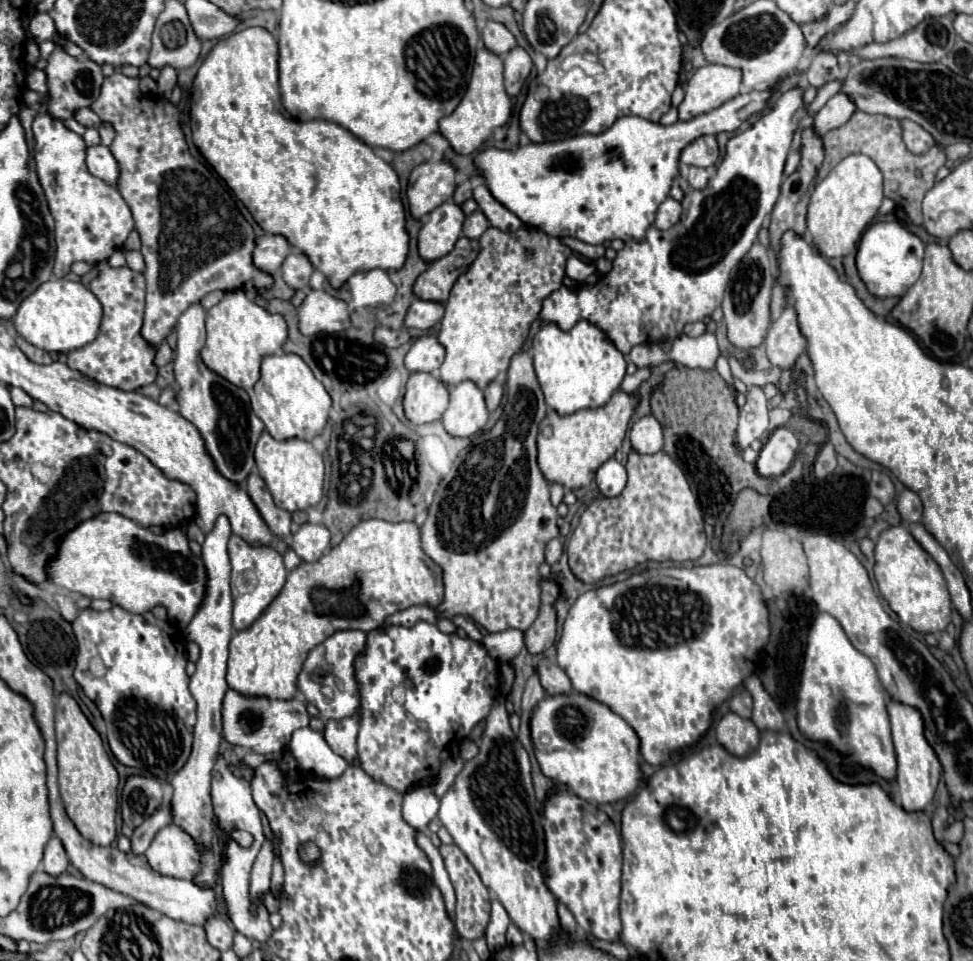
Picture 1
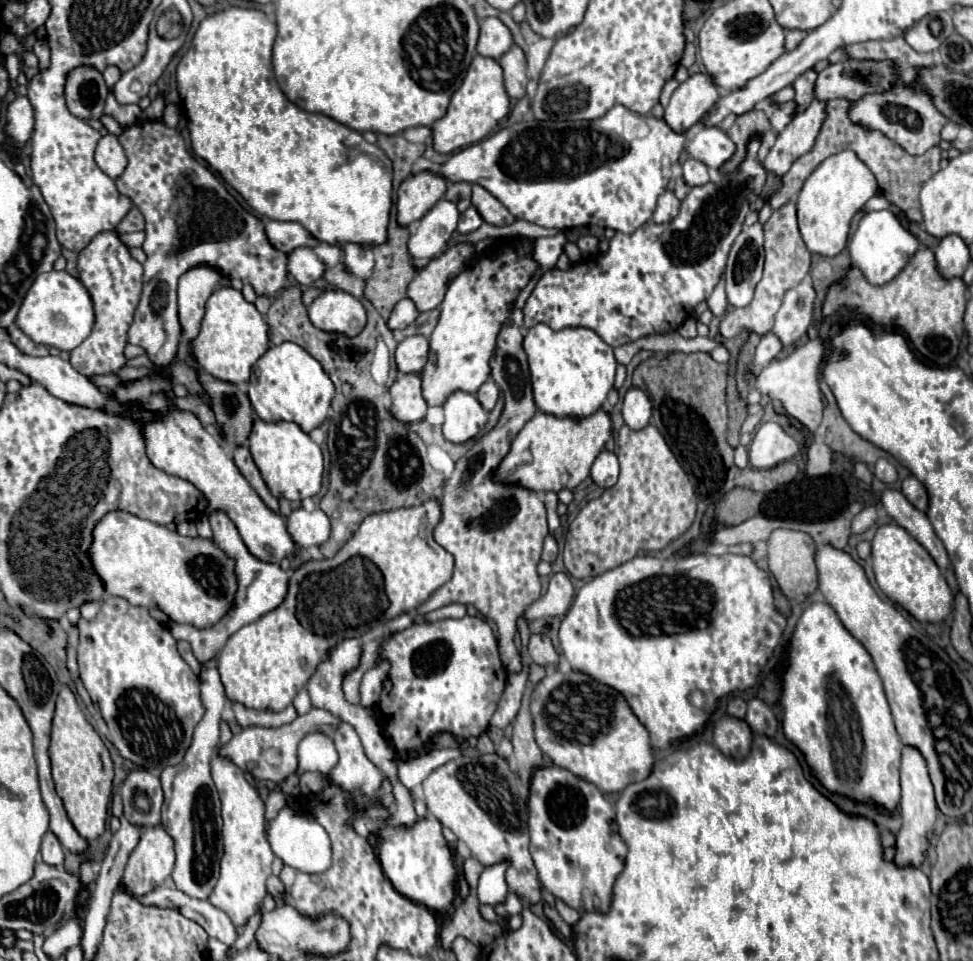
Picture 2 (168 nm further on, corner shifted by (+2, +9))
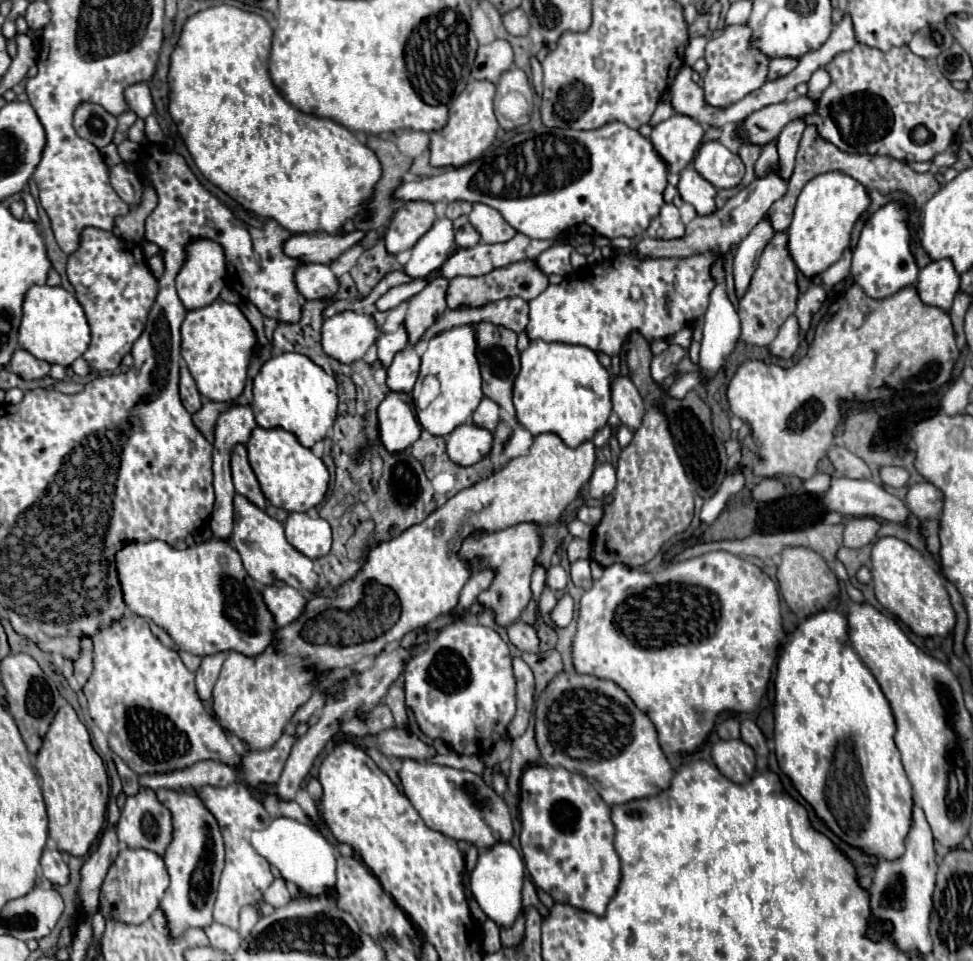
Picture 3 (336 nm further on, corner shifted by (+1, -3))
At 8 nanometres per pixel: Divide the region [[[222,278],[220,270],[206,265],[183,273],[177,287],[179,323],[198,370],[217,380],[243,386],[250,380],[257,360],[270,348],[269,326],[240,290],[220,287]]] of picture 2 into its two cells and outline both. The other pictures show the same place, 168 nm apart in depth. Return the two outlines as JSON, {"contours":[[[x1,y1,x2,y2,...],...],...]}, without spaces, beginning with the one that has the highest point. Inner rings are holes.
{"contours":[[[194,266,179,278,178,317,183,339,190,342,197,336,205,312,205,303,212,292,220,287,220,270,212,266]],[[218,287,207,303,199,332,189,342,195,367,217,380,246,385,257,360,270,348,269,326,255,304,247,302,240,290]]]}

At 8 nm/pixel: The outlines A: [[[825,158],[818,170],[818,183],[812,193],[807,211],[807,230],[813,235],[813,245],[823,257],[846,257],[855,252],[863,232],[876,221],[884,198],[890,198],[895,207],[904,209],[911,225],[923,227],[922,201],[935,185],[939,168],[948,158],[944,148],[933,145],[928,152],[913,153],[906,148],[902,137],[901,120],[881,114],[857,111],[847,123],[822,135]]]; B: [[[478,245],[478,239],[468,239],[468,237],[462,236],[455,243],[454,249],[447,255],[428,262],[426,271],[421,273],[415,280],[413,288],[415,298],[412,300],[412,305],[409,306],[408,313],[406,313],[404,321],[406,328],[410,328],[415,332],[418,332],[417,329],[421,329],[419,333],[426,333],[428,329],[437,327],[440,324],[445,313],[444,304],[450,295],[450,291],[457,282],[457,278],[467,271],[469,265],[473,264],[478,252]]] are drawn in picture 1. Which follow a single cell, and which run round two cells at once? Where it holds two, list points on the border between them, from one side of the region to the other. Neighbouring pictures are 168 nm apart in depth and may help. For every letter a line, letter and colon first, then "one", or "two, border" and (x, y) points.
A: two, border (819, 180), (845, 156), (853, 153), (865, 154), (876, 164), (882, 173), (884, 197)
B: two, border (415, 297), (437, 300), (444, 303)

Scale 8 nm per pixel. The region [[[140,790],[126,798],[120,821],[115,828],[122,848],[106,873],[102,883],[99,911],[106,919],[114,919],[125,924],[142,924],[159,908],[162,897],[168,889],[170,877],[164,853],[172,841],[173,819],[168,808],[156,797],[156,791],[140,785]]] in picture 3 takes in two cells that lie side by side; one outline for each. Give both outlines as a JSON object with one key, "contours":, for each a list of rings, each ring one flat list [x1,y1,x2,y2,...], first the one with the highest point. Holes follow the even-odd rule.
{"contours":[[[140,785,140,790,133,796,126,798,120,821,115,828,118,841,127,848,145,848,164,857,166,847,172,841,173,819,168,808,161,804,156,797,156,791]],[[120,848,118,856,106,873,102,883,99,911,106,919,125,924,142,924,159,908,162,897,168,889,170,877,163,856,145,848]]]}

